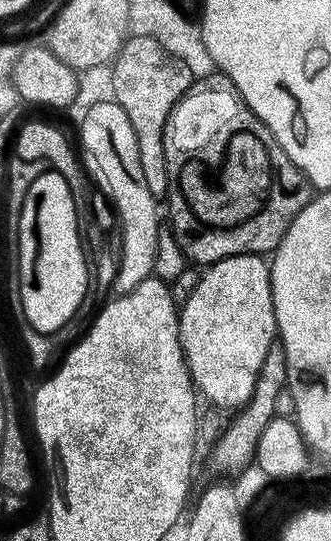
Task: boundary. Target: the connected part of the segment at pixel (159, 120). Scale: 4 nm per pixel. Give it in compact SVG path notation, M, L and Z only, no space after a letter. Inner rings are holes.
M132 35L124 40L120 52L110 64L110 81L114 85L114 101L130 117L134 125L134 137L138 137L138 153L142 157L142 173L149 185L163 184L164 169L164 126L176 104L188 94L194 80L186 61L174 57L158 41L145 35Z

